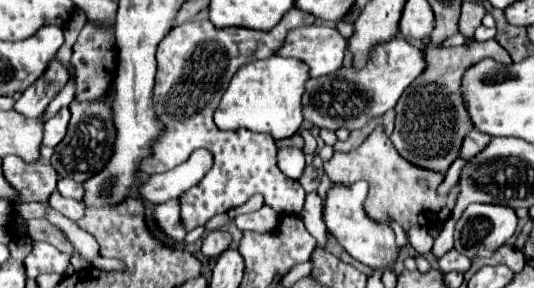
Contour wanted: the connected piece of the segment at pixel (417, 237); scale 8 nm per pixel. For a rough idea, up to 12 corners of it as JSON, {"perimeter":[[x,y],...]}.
{"perimeter":[[411,226],[409,244],[427,254],[433,246],[425,226]]}

